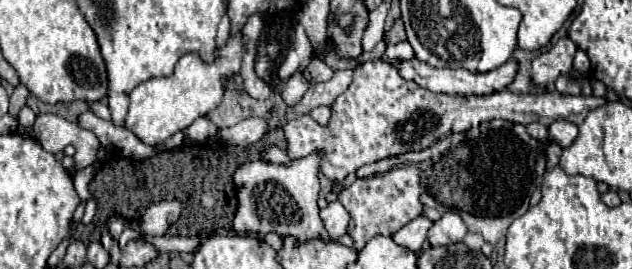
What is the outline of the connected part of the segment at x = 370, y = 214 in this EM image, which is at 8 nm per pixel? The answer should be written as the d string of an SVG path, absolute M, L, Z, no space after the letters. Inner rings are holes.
M400 165L382 175L356 179L350 187L342 189L338 201L350 213L348 235L354 241L352 249L362 251L368 239L376 235L394 235L394 231L404 227L408 221L420 217L424 211L420 197L424 193L428 193L428 185L424 185L424 173L414 165Z

